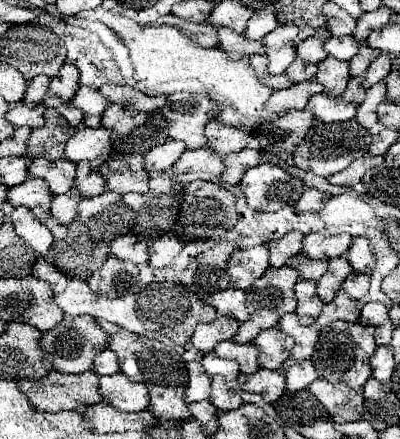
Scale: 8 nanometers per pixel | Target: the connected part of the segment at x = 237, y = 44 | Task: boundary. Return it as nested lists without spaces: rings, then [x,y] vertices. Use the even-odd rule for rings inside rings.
[[[219,28],[219,46],[235,60],[265,52],[261,40],[247,40],[243,34],[235,34],[231,28]]]

